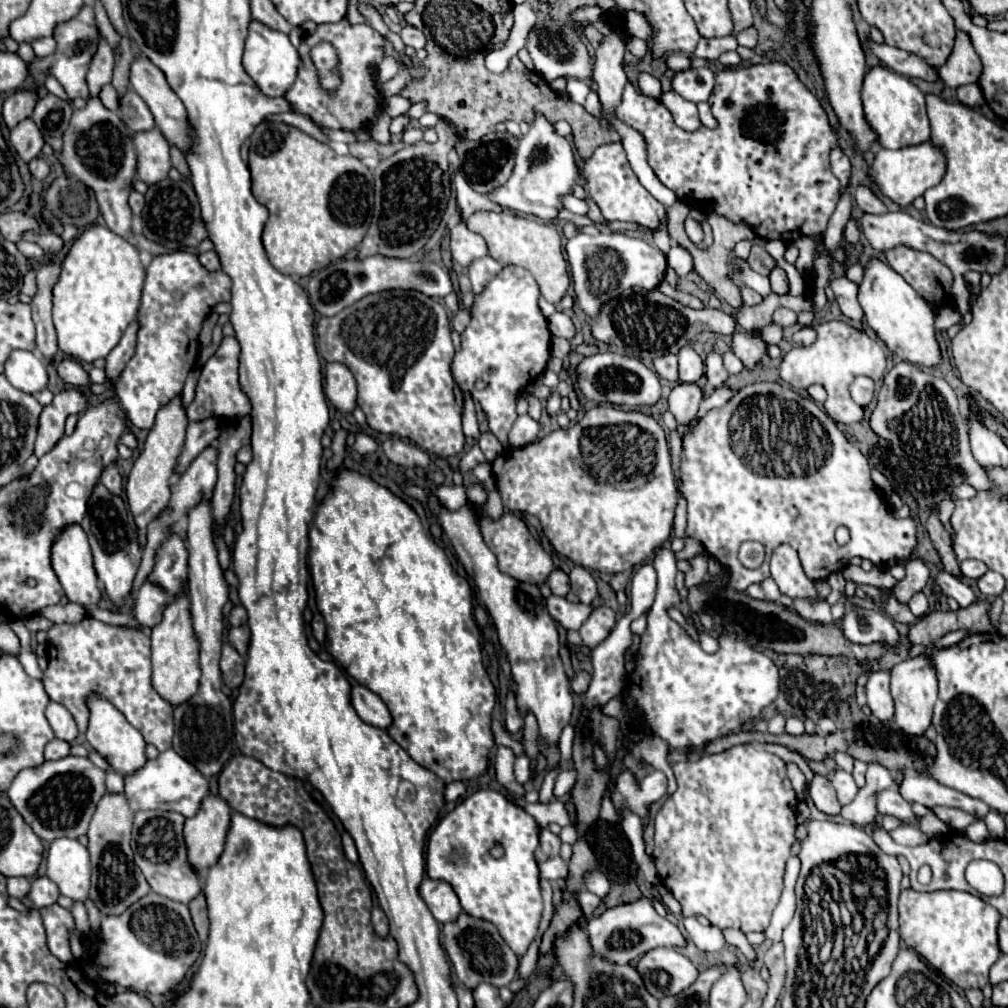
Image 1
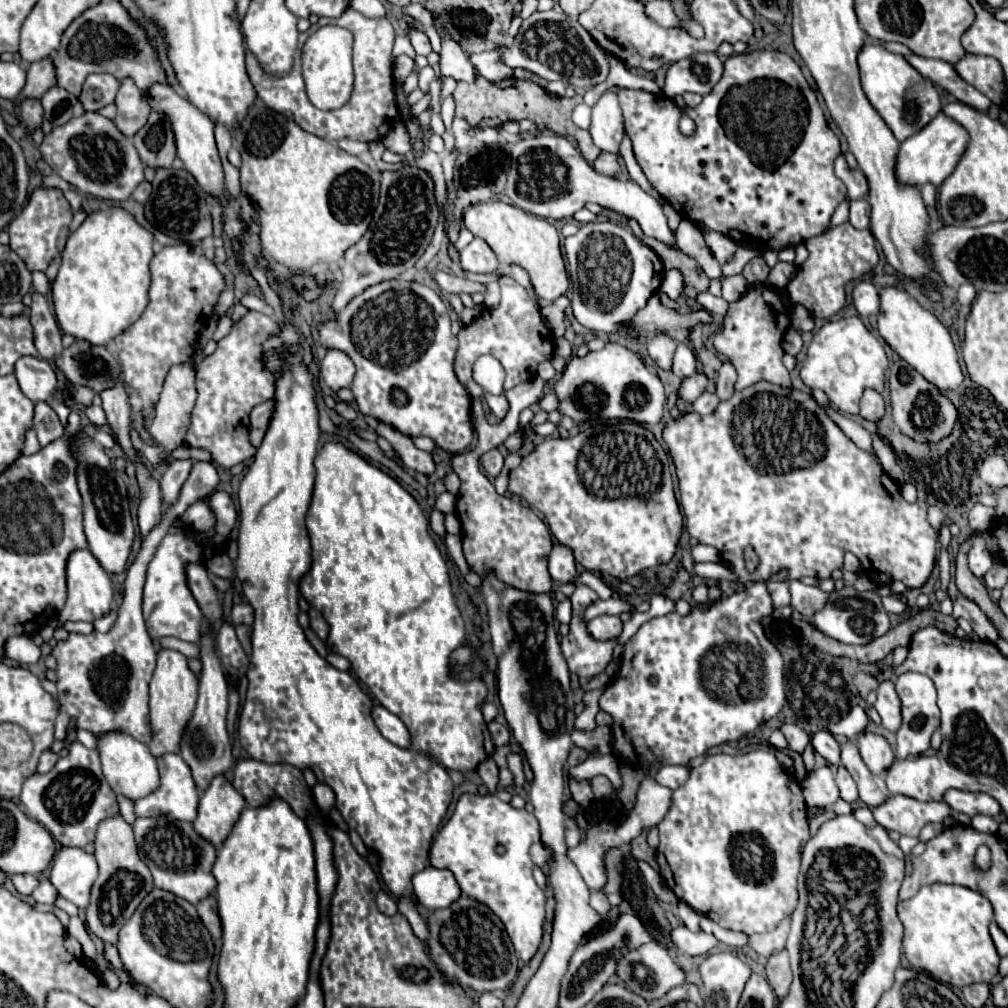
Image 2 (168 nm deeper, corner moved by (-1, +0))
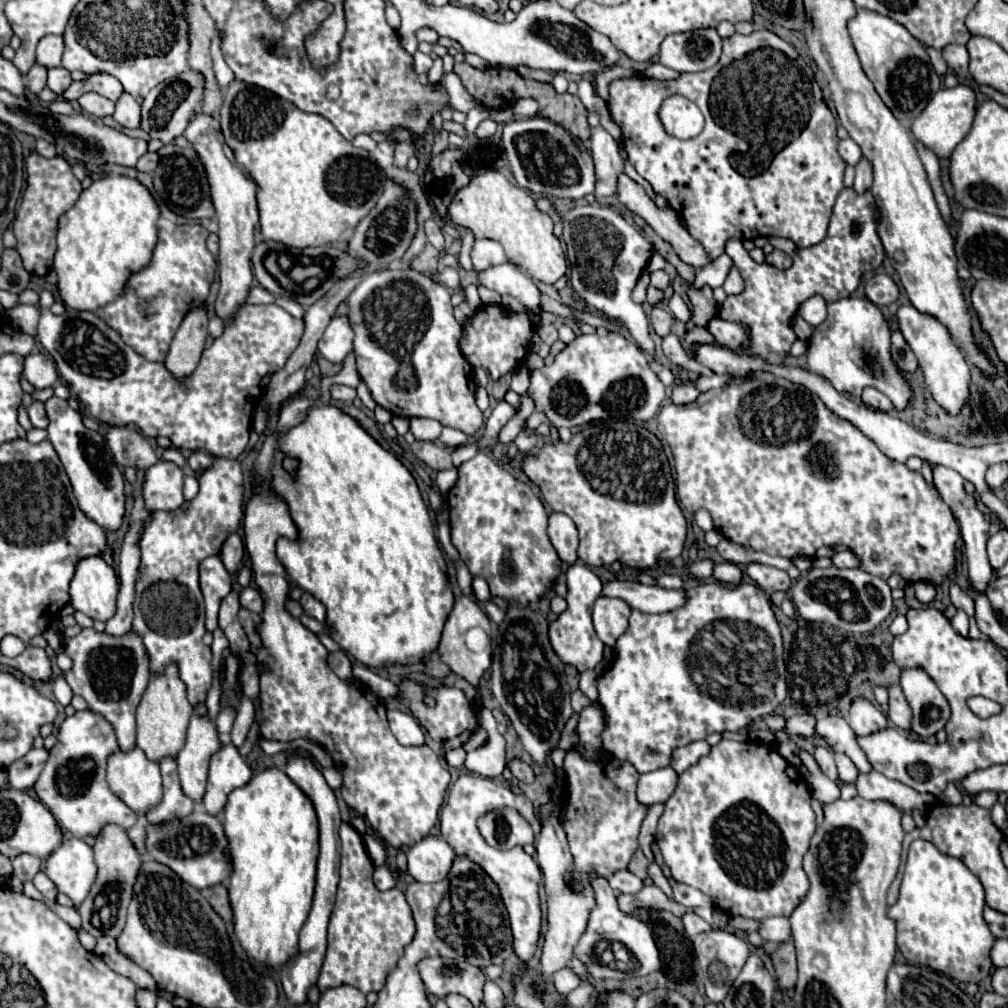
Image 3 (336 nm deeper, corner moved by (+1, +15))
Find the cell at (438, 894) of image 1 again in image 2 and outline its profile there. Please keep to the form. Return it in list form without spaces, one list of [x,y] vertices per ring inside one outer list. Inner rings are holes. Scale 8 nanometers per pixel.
[[[427,866],[421,872],[413,874],[413,892],[417,896],[417,902],[427,910],[447,908],[447,904],[451,904],[451,900],[457,900],[461,894],[453,872],[435,866]]]

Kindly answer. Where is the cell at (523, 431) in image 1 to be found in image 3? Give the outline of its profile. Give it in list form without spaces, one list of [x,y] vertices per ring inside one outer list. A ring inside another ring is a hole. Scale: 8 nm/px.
[[[525,365],[517,367],[513,371],[513,381],[511,381],[511,389],[517,393],[517,395],[523,395],[527,389],[529,389],[529,369]]]

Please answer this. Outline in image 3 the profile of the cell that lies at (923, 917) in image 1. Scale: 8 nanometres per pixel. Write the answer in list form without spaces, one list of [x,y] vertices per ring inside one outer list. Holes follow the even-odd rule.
[[[917,839],[911,843],[899,899],[893,907],[889,907],[889,917],[895,919],[897,923],[897,947],[909,961],[929,965],[931,969],[963,983],[969,981],[979,983],[985,977],[989,977],[993,965],[989,961],[989,949],[993,947],[995,937],[989,933],[989,927],[985,925],[983,907],[985,907],[983,885],[959,859],[941,853],[929,841]]]

